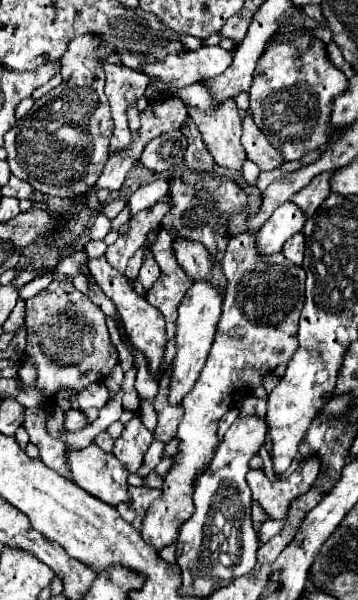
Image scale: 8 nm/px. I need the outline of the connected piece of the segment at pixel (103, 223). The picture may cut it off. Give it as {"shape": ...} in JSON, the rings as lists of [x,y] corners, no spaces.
{"shape":[[[101,211],[96,212],[96,220],[94,220],[92,228],[90,228],[90,238],[92,240],[104,240],[104,236],[110,232],[110,220]]]}

